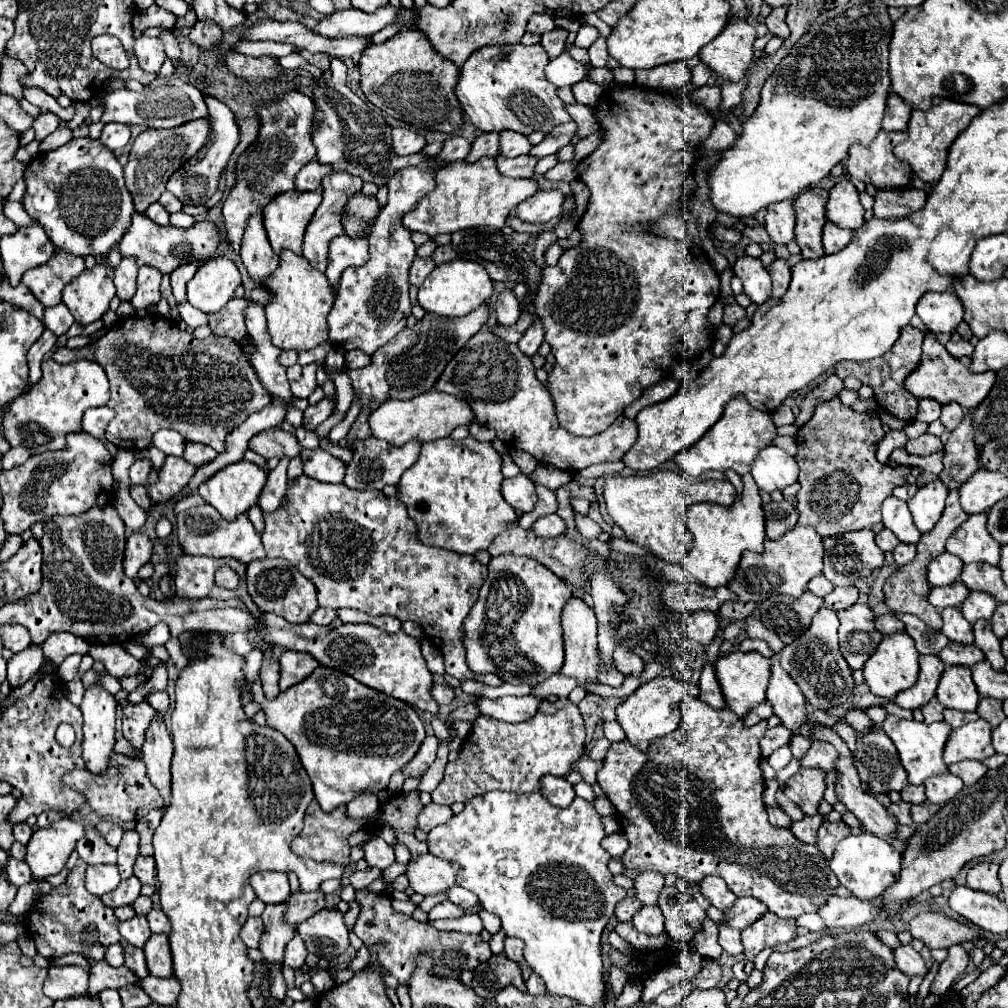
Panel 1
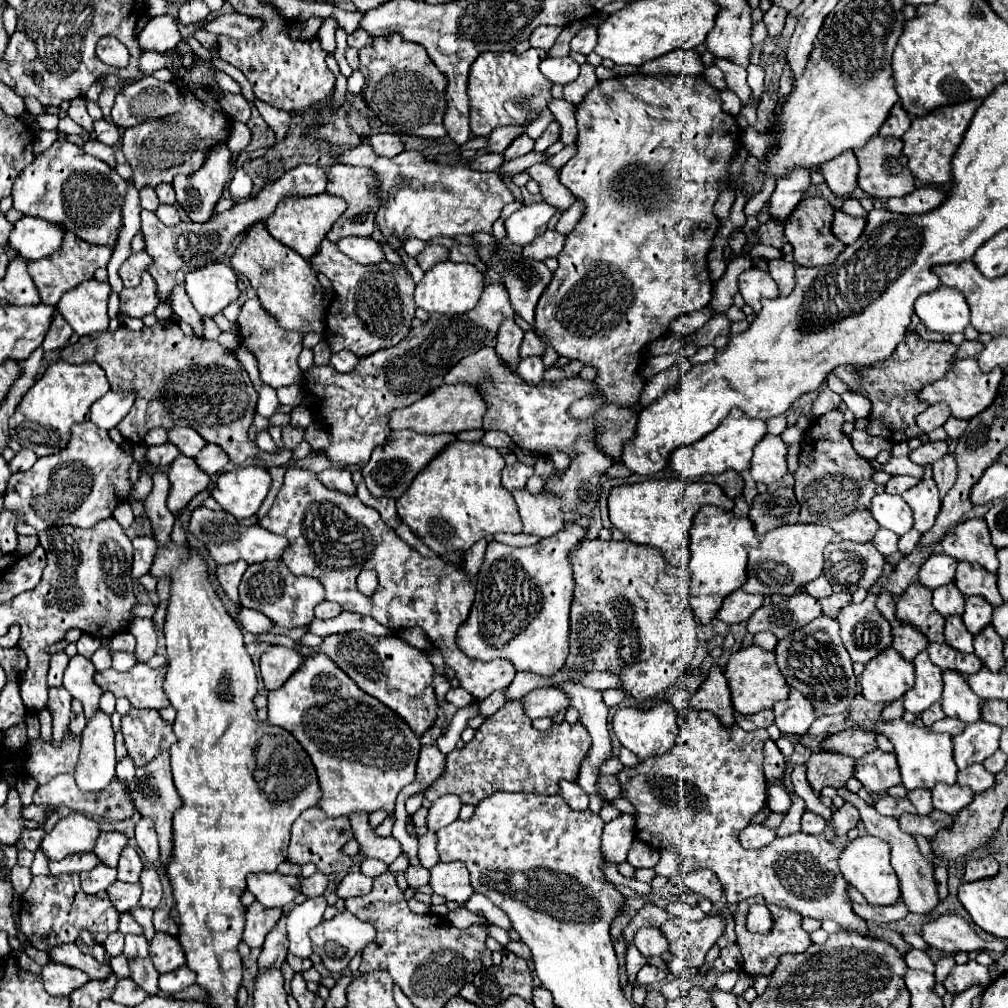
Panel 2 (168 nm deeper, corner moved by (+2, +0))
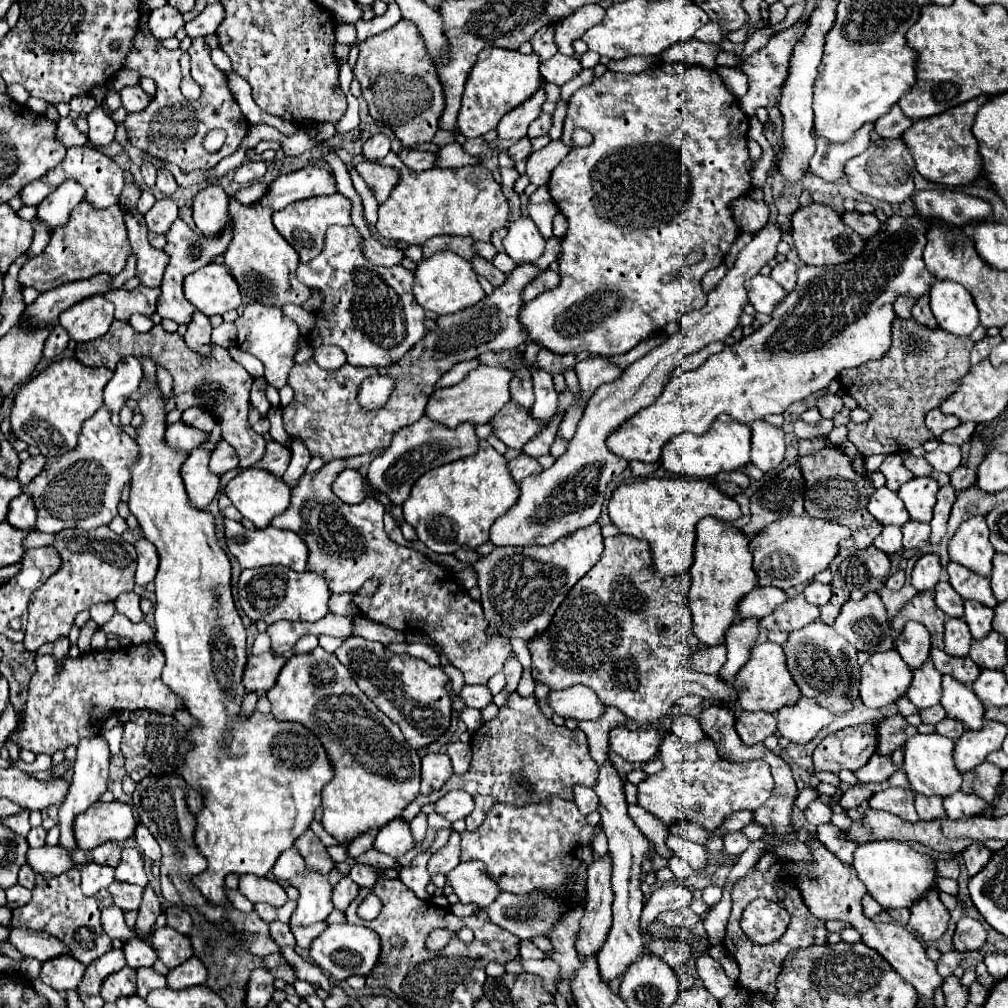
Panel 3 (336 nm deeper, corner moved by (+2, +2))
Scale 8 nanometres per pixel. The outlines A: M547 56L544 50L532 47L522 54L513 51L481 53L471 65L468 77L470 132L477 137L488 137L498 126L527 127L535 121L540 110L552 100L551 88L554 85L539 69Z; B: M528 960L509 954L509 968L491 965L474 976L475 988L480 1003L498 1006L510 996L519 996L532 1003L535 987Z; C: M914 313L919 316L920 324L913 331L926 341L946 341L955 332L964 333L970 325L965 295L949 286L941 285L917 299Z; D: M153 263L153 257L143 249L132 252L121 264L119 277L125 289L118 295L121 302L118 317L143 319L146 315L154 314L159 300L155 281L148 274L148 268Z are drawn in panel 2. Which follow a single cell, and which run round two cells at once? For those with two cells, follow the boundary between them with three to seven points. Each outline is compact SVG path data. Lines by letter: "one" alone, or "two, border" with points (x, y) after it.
A: one
B: one
C: two, border (920, 323), (933, 331), (942, 333), (947, 338)
D: two, border (147, 271), (141, 276), (139, 283), (135, 287), (125, 288)

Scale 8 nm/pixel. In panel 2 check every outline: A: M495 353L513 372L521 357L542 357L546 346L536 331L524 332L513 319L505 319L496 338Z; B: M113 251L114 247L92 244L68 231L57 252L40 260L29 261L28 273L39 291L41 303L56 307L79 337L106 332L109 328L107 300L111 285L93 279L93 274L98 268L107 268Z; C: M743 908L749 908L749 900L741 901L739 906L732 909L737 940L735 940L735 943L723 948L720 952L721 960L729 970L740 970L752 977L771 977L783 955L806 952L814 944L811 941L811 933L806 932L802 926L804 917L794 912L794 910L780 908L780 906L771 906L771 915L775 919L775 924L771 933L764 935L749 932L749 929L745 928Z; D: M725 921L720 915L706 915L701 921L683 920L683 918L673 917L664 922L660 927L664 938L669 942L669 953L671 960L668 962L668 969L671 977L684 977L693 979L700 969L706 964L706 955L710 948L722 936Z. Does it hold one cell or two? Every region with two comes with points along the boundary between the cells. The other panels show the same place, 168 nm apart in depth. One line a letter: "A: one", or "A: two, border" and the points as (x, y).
A: two, border (524, 332), (519, 349), (519, 353), (522, 356)
B: two, border (92, 279), (86, 279), (70, 288), (60, 298), (56, 306)
C: two, border (735, 942), (741, 955), (740, 967), (742, 970)
D: one

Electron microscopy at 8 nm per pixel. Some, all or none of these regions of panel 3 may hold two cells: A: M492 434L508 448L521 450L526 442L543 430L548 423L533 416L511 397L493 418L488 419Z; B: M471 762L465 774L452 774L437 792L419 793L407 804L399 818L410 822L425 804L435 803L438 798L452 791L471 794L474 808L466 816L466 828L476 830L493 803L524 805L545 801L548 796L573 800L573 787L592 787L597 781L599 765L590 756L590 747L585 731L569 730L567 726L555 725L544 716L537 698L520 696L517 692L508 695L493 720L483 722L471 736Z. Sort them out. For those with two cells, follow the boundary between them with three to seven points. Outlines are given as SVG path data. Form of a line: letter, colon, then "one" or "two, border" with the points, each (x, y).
A: one
B: one

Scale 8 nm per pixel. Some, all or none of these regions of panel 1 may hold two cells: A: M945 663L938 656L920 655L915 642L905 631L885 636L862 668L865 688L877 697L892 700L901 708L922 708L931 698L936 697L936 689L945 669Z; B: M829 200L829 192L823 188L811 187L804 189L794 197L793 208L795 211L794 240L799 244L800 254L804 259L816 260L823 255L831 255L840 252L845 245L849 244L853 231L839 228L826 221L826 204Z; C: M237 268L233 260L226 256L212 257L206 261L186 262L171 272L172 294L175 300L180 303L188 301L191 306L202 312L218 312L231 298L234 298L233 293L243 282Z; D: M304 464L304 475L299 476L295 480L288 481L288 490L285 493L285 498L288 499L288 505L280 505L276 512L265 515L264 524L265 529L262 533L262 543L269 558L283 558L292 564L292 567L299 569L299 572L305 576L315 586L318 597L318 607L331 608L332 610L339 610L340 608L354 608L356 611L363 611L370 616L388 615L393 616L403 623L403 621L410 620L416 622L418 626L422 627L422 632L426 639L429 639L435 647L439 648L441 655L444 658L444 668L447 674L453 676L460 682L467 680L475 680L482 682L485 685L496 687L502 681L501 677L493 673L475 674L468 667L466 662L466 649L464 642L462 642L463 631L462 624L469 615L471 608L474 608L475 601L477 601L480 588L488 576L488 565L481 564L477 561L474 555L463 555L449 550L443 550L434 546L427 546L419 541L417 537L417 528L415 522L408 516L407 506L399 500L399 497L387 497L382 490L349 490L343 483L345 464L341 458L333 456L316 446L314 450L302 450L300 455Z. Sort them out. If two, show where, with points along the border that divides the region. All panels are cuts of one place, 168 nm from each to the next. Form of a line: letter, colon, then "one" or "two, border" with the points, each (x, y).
A: two, border (920, 655), (918, 658), (919, 669), (916, 680), (912, 685), (902, 689), (891, 699)
B: two, border (826, 221), (821, 231), (821, 245), (824, 254)
C: two, border (202, 261), (185, 284), (186, 300)
D: two, border (303, 475), (319, 481), (341, 483)

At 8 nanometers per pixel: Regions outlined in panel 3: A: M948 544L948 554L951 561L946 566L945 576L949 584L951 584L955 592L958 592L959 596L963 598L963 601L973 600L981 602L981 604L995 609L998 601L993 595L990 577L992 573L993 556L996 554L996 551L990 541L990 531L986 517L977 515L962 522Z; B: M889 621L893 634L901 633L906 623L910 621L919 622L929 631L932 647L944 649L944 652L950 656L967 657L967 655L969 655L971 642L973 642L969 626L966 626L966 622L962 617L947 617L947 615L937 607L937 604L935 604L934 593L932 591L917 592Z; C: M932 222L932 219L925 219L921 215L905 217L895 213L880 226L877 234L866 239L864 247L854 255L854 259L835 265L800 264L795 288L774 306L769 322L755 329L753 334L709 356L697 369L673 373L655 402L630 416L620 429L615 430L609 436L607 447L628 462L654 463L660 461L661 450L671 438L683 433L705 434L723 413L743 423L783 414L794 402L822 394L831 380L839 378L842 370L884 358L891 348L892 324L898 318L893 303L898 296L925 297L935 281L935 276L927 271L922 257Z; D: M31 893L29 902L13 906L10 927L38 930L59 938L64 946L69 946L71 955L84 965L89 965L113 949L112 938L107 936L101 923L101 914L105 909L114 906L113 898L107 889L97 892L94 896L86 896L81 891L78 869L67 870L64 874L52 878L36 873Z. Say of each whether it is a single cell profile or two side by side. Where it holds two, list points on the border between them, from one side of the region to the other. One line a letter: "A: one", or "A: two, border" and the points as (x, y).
A: two, border (951, 561), (962, 563), (968, 569), (989, 577)
B: two, border (947, 617), (943, 623), (944, 648)
C: one
D: one

